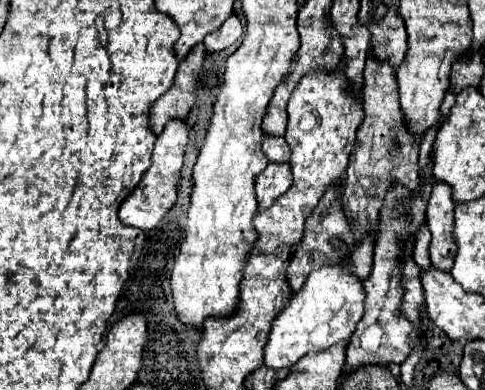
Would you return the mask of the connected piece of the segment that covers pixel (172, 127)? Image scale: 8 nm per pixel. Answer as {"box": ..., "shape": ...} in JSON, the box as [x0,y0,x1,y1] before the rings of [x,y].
{"box":[118,121,188,231],"shape":[[[184,121],[166,123],[164,131],[158,135],[156,145],[154,145],[152,167],[144,173],[138,187],[120,205],[118,215],[120,215],[122,223],[126,223],[130,227],[136,227],[136,229],[142,229],[142,231],[150,231],[170,211],[170,207],[176,203],[176,195],[178,195],[178,179],[180,179],[180,169],[182,169],[182,161],[184,161],[186,143],[188,143],[186,123]]]}

